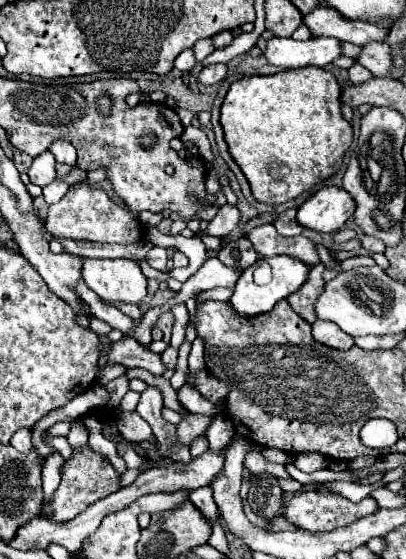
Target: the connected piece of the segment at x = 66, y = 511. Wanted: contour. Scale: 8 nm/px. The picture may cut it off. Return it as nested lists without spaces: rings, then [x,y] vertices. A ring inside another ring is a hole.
[[[88,444],[74,448],[72,458],[66,460],[62,466],[62,482],[52,496],[52,508],[54,508],[52,520],[54,522],[72,520],[80,512],[84,512],[90,504],[98,502],[100,498],[110,496],[116,490],[120,490],[120,474],[112,468],[110,460],[104,454],[92,450]]]

